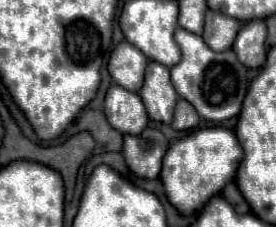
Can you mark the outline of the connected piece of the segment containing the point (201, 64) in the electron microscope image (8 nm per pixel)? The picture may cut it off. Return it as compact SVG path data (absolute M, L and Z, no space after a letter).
M178 28L174 32L174 40L182 52L182 60L170 70L172 84L178 96L188 100L204 120L222 122L232 116L238 116L246 88L248 88L246 66L240 64L240 60L234 56L232 50L214 52L212 48L208 48L202 36L192 34L184 28Z

